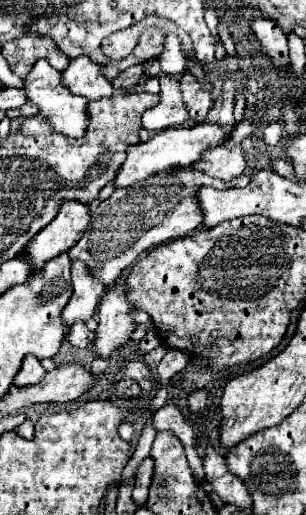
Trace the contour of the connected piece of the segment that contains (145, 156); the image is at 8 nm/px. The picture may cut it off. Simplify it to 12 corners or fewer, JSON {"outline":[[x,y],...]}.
{"outline":[[197,123],[129,145],[115,189],[173,167],[189,167],[225,141],[219,125]]}

